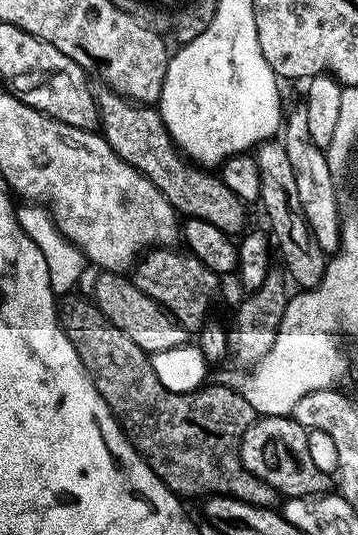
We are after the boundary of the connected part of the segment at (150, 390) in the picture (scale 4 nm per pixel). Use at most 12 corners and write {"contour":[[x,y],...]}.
{"contour":[[81,293],[57,323],[133,448],[178,497],[276,508],[241,464],[244,394],[171,393]]}

